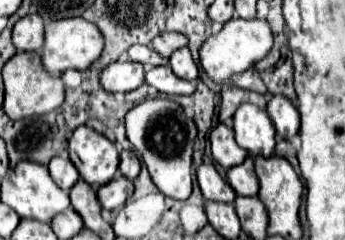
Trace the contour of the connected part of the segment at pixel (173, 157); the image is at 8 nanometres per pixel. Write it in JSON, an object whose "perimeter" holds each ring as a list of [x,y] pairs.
{"perimeter":[[[164,98],[136,104],[126,114],[126,136],[142,156],[152,182],[164,196],[186,200],[192,194],[192,144],[196,138],[196,124],[180,104]]]}

